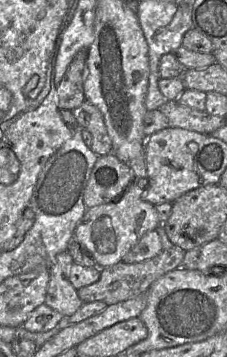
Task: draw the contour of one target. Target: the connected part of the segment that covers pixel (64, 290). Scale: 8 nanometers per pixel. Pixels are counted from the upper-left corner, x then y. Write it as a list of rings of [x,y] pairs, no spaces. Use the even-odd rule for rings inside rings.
[[[68,251],[59,253],[49,268],[49,282],[45,297],[47,306],[68,318],[83,304],[69,280],[69,272],[73,264]]]

